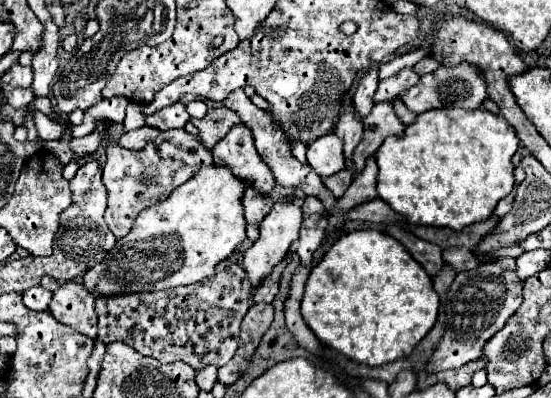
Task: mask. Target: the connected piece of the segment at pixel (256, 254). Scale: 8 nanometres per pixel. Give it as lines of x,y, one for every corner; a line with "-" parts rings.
276,202
270,210
270,214
264,218
264,222
260,224
260,238
252,244
252,248
248,248
244,252
244,270
252,282
252,286
256,288
264,276
268,276
272,272
272,268
286,256
290,244
294,240
298,240
298,232
302,226
304,214
300,210
300,206
292,204
292,202

